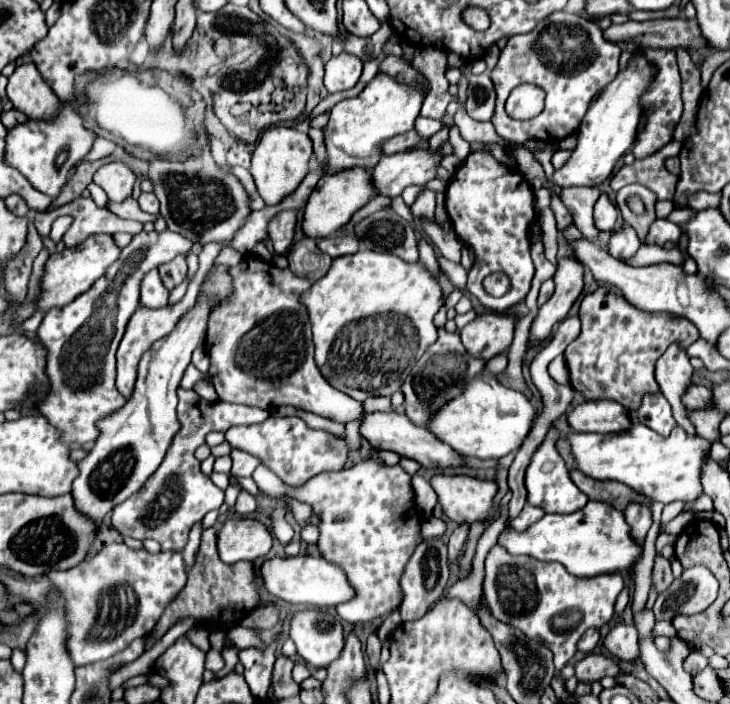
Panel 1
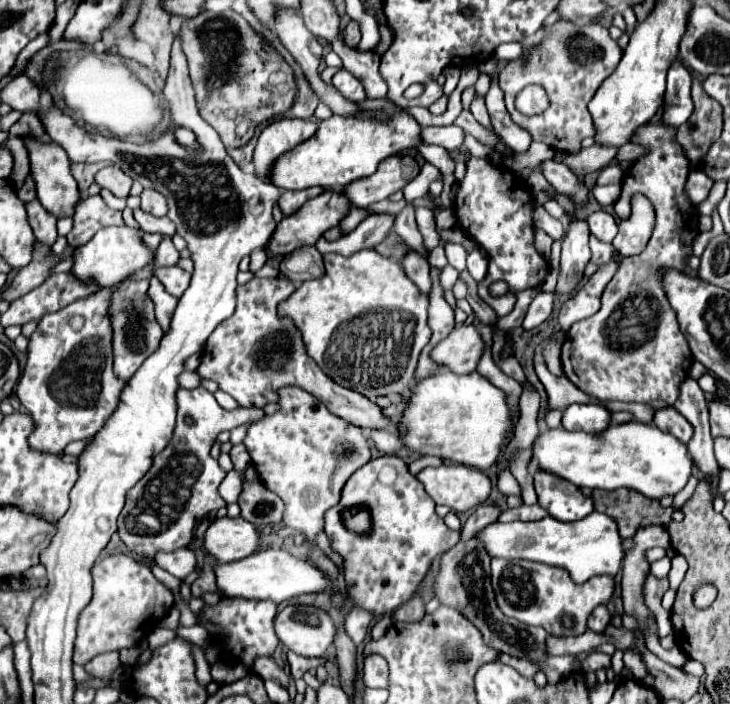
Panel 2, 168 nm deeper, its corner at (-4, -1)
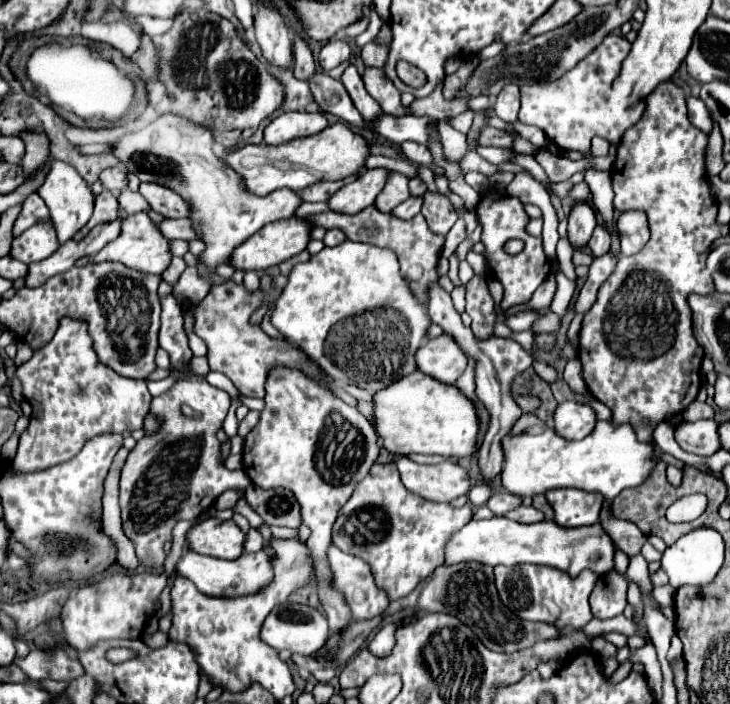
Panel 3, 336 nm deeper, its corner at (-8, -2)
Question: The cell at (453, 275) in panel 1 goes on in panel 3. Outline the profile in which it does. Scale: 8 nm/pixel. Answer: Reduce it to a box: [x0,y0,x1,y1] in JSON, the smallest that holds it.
[224,121,370,195]

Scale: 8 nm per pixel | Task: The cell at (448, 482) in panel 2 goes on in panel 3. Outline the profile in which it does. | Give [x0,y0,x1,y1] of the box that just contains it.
[396,457,470,503]

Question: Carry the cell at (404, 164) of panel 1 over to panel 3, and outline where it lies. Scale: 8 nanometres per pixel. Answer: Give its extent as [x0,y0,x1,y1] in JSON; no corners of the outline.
[328,169,388,215]

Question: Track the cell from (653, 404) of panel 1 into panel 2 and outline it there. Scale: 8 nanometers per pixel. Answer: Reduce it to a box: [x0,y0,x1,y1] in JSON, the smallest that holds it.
[654,408,694,444]

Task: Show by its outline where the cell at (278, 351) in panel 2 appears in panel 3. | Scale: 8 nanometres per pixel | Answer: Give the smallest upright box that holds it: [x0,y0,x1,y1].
[196,279,330,397]

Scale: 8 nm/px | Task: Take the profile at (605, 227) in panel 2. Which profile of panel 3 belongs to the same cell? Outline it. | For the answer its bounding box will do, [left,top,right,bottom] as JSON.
[588,225,612,257]

